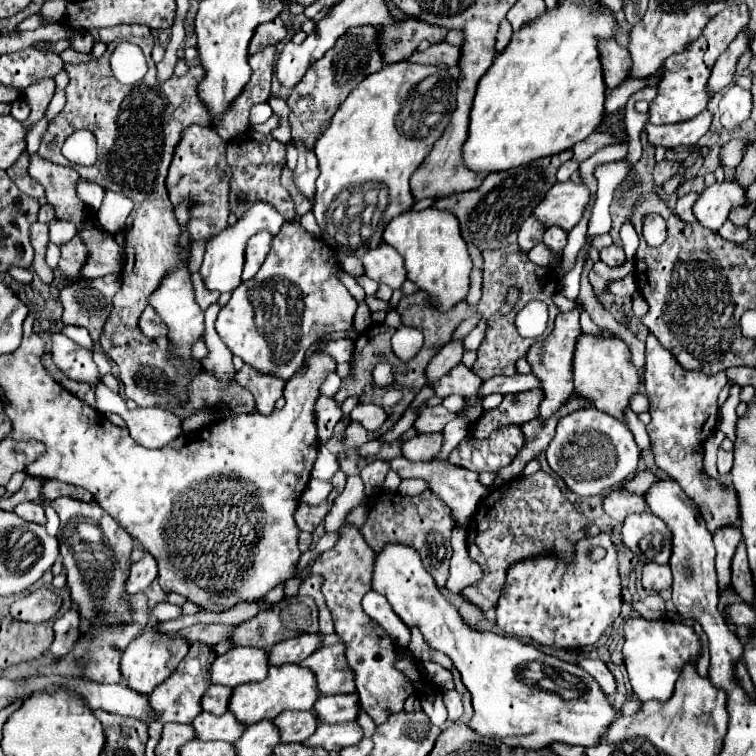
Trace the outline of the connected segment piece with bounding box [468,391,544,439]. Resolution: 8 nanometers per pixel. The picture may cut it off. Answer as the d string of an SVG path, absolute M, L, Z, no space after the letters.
M526 391L520 395L504 395L502 403L494 411L486 411L470 429L468 437L486 439L494 429L504 425L522 425L538 417L542 391Z

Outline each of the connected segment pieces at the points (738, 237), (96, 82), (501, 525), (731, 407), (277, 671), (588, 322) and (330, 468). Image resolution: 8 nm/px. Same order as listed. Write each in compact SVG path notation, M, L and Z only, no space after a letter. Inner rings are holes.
M726 221L718 233L722 235L724 239L734 241L734 243L744 243L744 241L748 241L750 237L750 232L747 227L738 227L738 225L734 225L732 221Z
M130 37L128 41L144 51L148 59L146 77L136 85L122 85L116 81L110 71L110 55L120 39L112 41L106 53L96 61L78 65L66 63L64 71L70 77L66 87L66 107L58 119L48 125L38 153L60 165L68 165L60 153L62 143L72 131L88 129L98 139L98 161L94 167L76 167L78 175L132 199L134 209L126 221L126 269L122 271L122 289L113 298L113 309L99 342L102 350L118 365L118 379L124 383L126 397L136 401L138 407L178 405L186 399L186 387L198 371L186 379L180 377L168 359L168 351L160 351L154 341L140 333L138 319L148 305L148 295L180 261L176 257L180 227L174 219L174 207L168 199L164 181L182 131L194 123L208 125L210 121L208 111L196 95L204 71L196 65L194 71L188 71L184 77L172 77L160 83L156 77L156 65L150 57L150 45L154 45L154 39Z
M538 471L528 477L518 477L516 481L508 483L504 491L488 493L478 505L478 513L472 519L472 529L468 529L468 553L482 565L484 579L478 585L466 587L462 597L486 613L498 603L506 569L514 561L530 559L540 553L556 553L570 561L574 551L572 545L598 533L600 529L574 509L550 475Z
M732 385L730 395L728 395L726 403L720 407L720 415L718 415L718 429L724 431L726 437L732 441L734 441L734 425L738 421L738 415L736 415L736 405L740 403L738 393L740 393L740 387Z
M280 665L280 667L268 667L268 675L264 681L258 683L246 683L232 689L230 697L230 711L242 725L254 725L262 719L272 721L276 715L280 715L286 709L292 711L310 711L312 705L318 699L316 691L316 677L312 671L300 667L300 665Z
M583 311L580 315L580 325L582 328L582 331L588 334L592 335L602 335L604 337L614 337L614 335L609 332L608 330L603 330L599 328L594 322L592 321L590 315Z
M320 447L318 449L318 459L316 459L314 469L312 469L312 477L330 481L336 471L338 471L338 459L326 447Z

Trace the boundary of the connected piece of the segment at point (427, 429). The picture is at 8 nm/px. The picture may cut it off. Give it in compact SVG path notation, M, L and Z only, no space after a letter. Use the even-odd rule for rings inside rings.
M442 405L436 407L422 407L418 413L418 419L414 421L414 429L418 431L418 435L422 433L440 433L444 431L446 423L452 421L456 415L450 413L448 409L444 409Z

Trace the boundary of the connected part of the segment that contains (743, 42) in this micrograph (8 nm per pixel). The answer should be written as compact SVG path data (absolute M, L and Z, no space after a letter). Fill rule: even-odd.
M742 31L732 43L730 47L718 57L714 69L712 69L712 75L708 79L708 95L714 95L718 91L722 91L724 87L728 87L732 81L734 81L734 73L736 73L736 63L738 63L738 57L744 49L748 49L748 37L746 33Z

